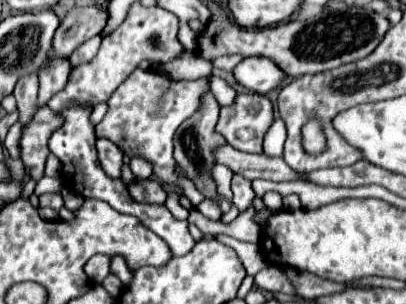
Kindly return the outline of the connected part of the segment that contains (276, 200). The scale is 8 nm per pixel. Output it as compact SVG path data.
M266 192L264 196L262 196L262 202L264 202L264 206L268 208L268 210L282 210L284 206L282 206L282 196L278 194L278 192Z

